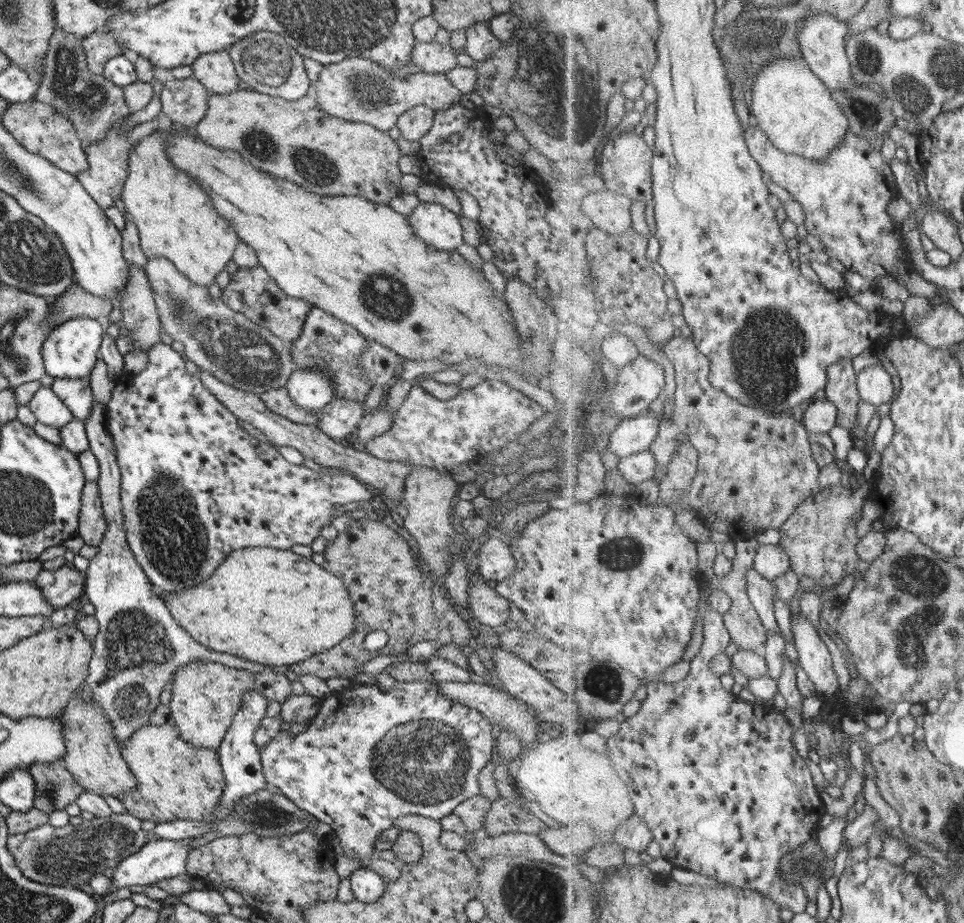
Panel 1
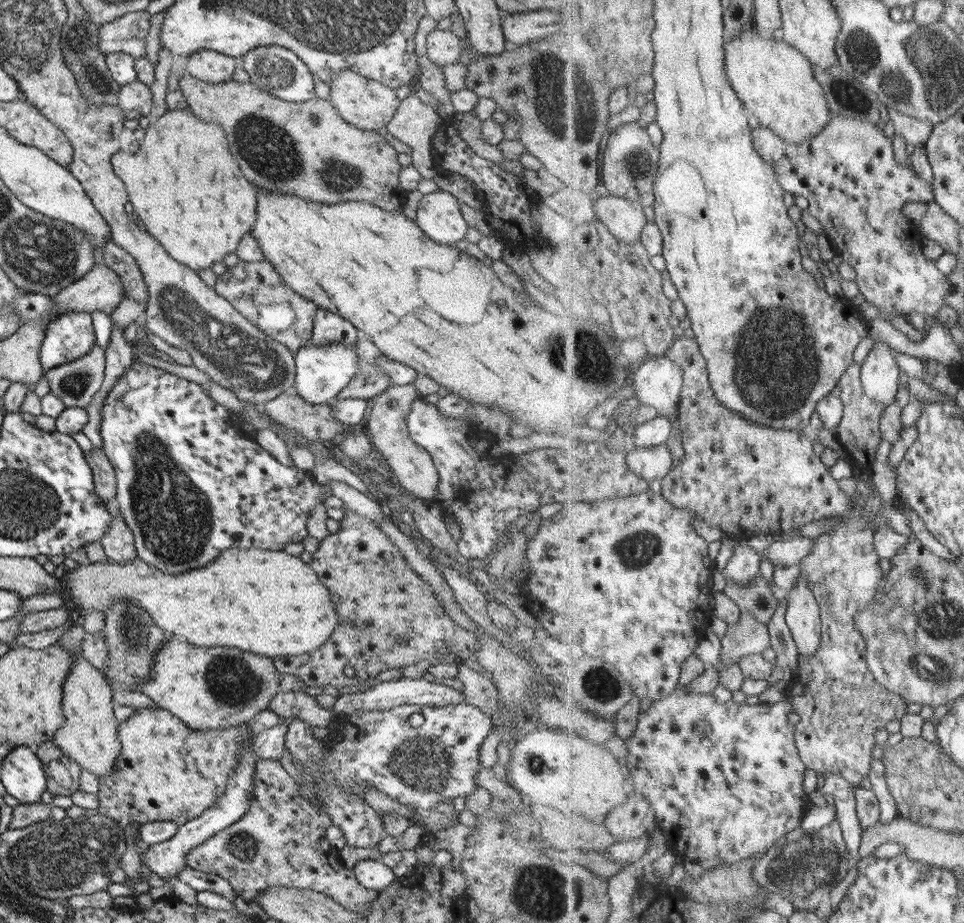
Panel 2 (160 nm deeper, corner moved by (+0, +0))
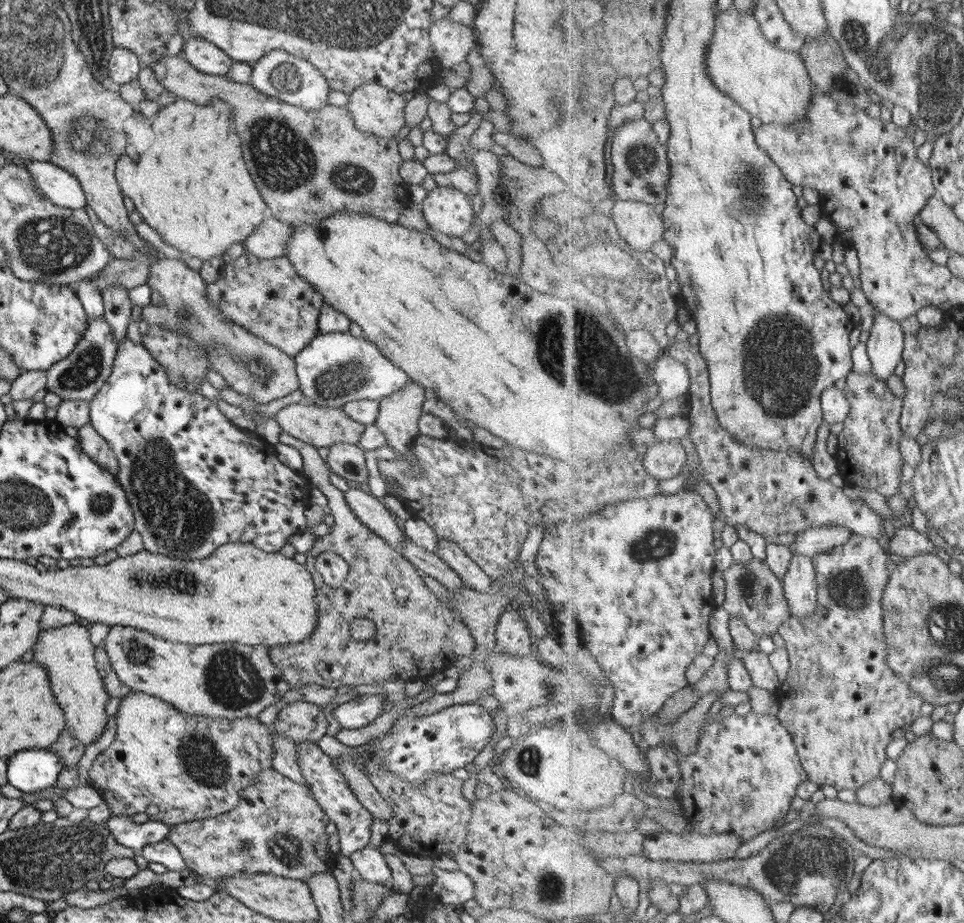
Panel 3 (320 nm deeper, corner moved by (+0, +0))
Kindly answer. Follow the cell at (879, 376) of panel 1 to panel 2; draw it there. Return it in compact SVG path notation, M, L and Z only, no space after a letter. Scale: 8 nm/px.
M881 340L876 341L873 350L862 365L863 388L870 399L889 406L895 401L899 388L899 364L895 350Z

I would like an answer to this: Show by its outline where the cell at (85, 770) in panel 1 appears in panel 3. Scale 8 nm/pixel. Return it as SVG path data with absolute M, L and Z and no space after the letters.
M76 622L43 629L38 633L32 651L32 660L45 669L52 695L64 712L65 729L85 748L104 731L107 722L104 706L108 701L102 677L96 671L94 646L89 640L87 626Z

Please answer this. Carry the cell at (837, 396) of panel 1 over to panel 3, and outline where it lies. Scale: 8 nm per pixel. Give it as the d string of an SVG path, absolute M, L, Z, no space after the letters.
M851 371L843 390L851 406L851 413L838 435L839 452L835 456L843 482L847 486L856 486L859 490L875 490L885 499L897 496L899 488L904 484L899 474L905 464L903 454L899 450L899 442L904 435L900 424L904 400L897 398L893 390L889 390L885 380L881 380L881 377L872 372L859 374Z

